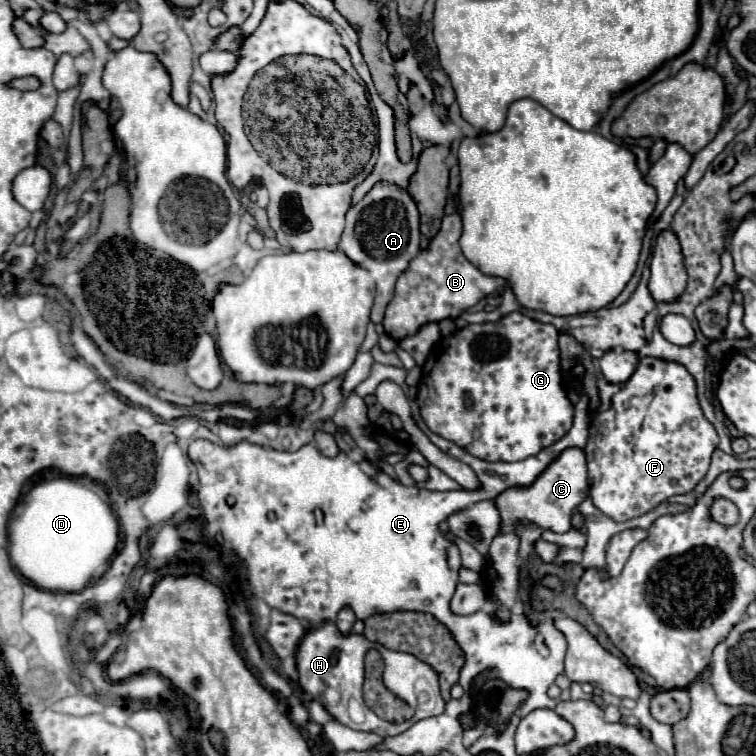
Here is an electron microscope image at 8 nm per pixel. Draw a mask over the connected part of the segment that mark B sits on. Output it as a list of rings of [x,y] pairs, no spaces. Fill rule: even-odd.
[[[457,213],[443,217],[443,225],[441,225],[439,233],[435,235],[435,239],[429,243],[429,247],[425,251],[421,251],[415,259],[411,259],[411,263],[409,263],[411,267],[399,277],[397,295],[387,305],[385,319],[383,319],[385,333],[391,339],[401,341],[403,337],[417,333],[425,323],[433,323],[433,321],[441,321],[441,319],[455,319],[465,309],[479,303],[479,299],[491,295],[499,287],[505,287],[503,279],[483,275],[477,267],[473,267],[465,259],[465,255],[461,253],[461,247],[457,243],[459,235],[461,235],[461,217]],[[421,265],[435,265],[435,267],[431,269],[431,273],[417,271],[417,267],[421,267]]]

